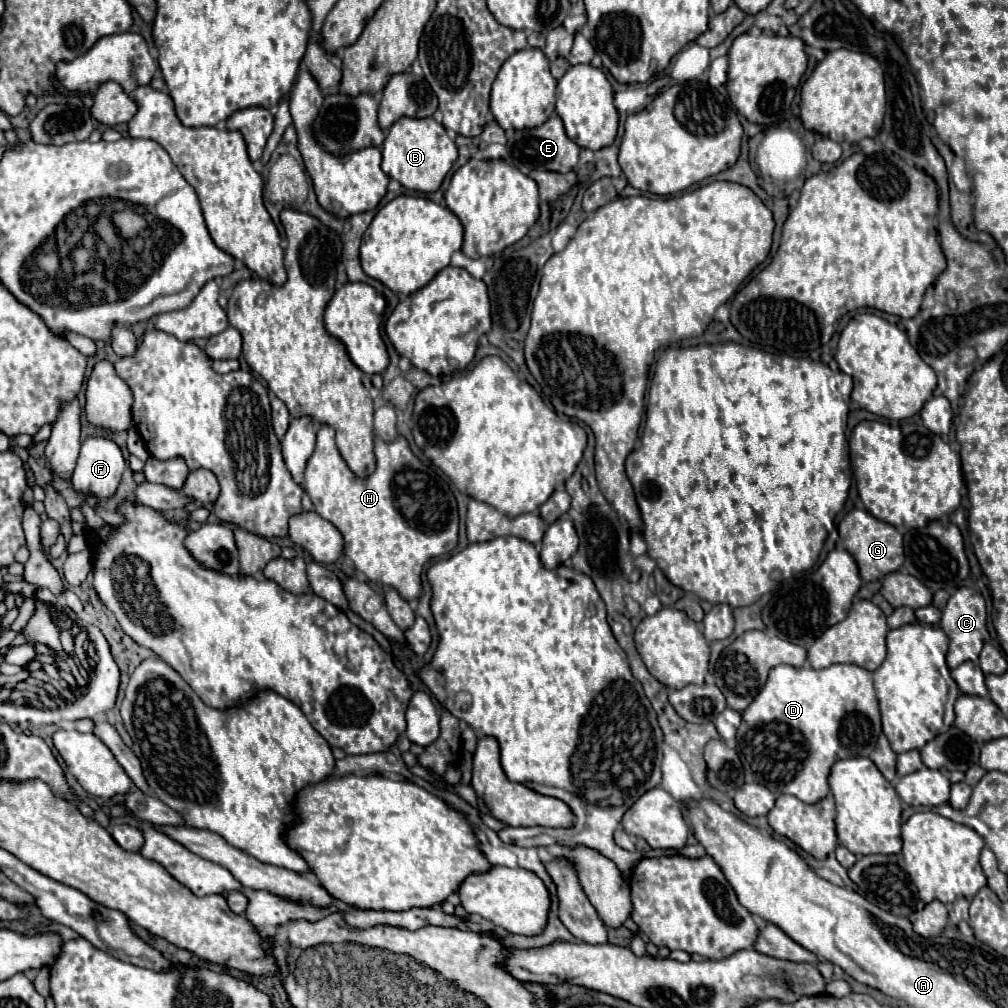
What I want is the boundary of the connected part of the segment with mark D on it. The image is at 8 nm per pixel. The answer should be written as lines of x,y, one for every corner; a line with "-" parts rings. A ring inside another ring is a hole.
779,664
769,672
765,688
761,688
761,692
743,712
737,734
737,754
743,762
743,772
749,782
763,784
775,796
791,794
807,804
815,804
829,794
827,776
831,766
843,758
869,756
877,746
879,734
879,704
873,688
873,674
869,670
855,664
833,664
825,670

